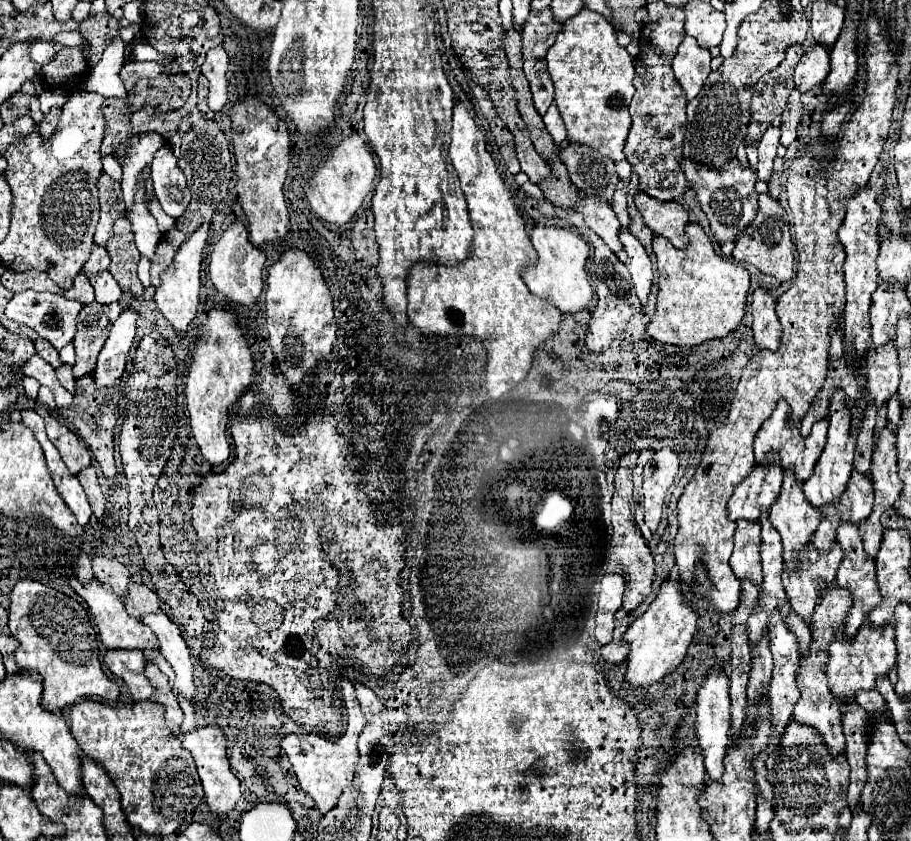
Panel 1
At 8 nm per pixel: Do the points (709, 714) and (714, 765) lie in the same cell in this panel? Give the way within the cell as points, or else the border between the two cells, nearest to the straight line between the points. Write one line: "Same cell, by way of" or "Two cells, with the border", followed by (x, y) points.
Same cell, by way of (714, 750)

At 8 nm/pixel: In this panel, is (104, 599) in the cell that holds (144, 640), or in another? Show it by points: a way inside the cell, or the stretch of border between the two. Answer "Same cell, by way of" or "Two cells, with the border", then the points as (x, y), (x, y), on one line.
Same cell, by way of (128, 637)

